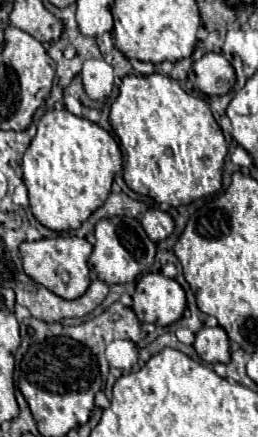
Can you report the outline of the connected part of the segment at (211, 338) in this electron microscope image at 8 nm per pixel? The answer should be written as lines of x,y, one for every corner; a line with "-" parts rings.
202,326
202,330
196,334
194,348
198,356
208,364
216,364
216,362
228,364
230,362
230,340
224,328
220,326
216,328

